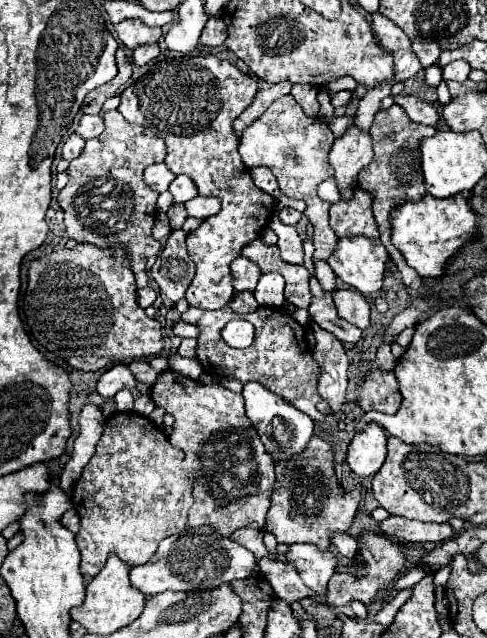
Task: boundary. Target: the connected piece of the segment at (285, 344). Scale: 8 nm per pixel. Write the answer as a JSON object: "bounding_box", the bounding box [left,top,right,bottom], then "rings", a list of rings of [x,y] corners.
{"bounding_box":[184,307,326,421],"rings":[[[188,307],[188,311],[184,313],[186,323],[200,327],[196,357],[204,373],[214,377],[236,377],[242,383],[256,379],[268,391],[276,395],[284,395],[288,403],[292,403],[296,409],[306,413],[310,419],[326,421],[326,415],[316,409],[316,403],[320,401],[320,393],[316,389],[318,377],[320,377],[320,365],[314,361],[310,353],[304,327],[282,309],[260,307],[258,311],[244,315],[244,319],[256,327],[254,343],[246,349],[232,349],[230,345],[224,343],[220,335],[220,331],[224,329],[224,323],[228,323],[230,319],[236,319],[236,313],[230,307],[224,307],[220,311],[204,311],[204,309]]]}

